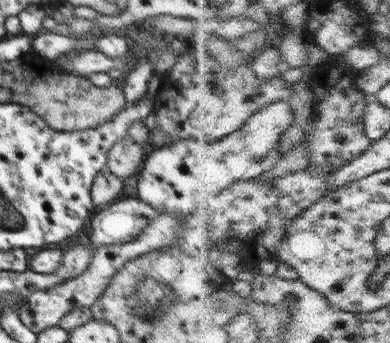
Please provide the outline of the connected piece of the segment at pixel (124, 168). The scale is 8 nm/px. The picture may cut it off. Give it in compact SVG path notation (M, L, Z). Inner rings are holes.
M127 137L117 142L108 151L106 170L120 179L126 180L128 176L136 175L146 160L143 144L134 142Z

